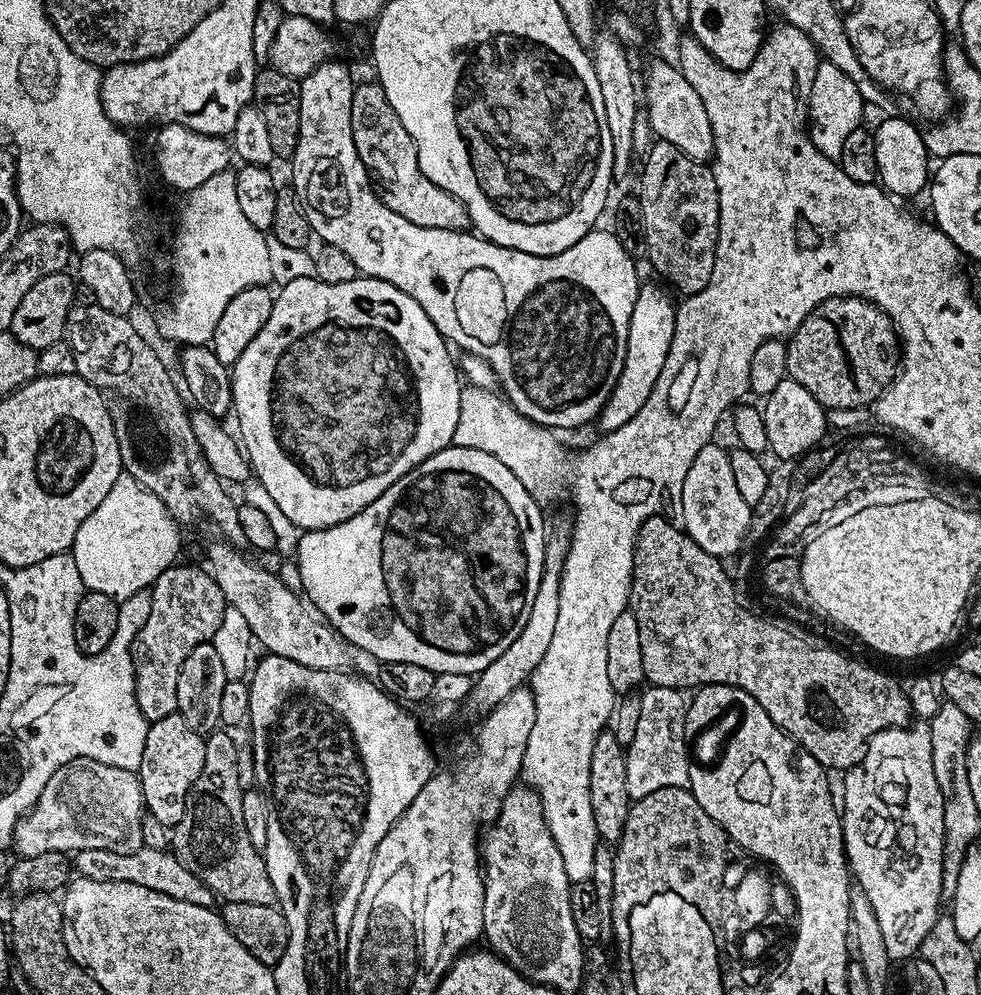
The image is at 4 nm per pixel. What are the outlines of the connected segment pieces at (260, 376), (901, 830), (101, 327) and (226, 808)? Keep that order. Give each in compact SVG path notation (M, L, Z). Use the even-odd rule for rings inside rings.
M357 275L350 282L327 284L310 277L298 278L281 287L275 293L273 309L266 319L265 325L254 335L238 359L230 366L232 377L232 406L234 417L240 423L239 439L243 451L251 465L255 479L266 488L267 494L278 510L286 514L286 518L300 530L319 530L354 518L374 498L384 491L398 478L402 478L414 466L418 466L427 456L433 456L438 450L449 447L454 438L454 430L459 414L459 394L462 387L458 375L458 364L450 353L447 340L430 322L426 310L410 298L398 286L390 286L390 282L382 282L373 276Z
M927 723L915 724L887 728L874 734L863 758L843 773L844 855L848 857L848 867L855 883L870 900L870 907L882 930L882 939L886 942L886 954L892 962L904 962L915 957L926 934L930 933L930 928L942 916L942 790L938 790L938 778L934 778L930 727Z
M80 302L72 307L66 318L64 335L70 350L74 350L75 375L81 376L83 380L90 382L90 386L100 391L110 410L123 471L133 476L146 490L150 490L150 494L157 496L181 525L187 526L205 516L221 532L220 536L227 543L243 549L246 545L246 534L242 534L242 522L238 522L237 501L232 501L224 493L225 485L203 457L202 447L194 436L189 405L177 381L166 372L161 362L158 362L157 355L146 342L142 342L140 335L130 326L127 315L119 316L110 310L99 308L95 302L87 303Z
M213 730L207 733L204 741L206 762L202 766L202 774L198 774L190 790L182 818L171 829L170 848L176 853L176 857L189 868L190 873L197 875L221 901L275 905L274 882L270 882L270 874L266 870L262 852L255 848L253 842L250 842L246 826L243 825L242 798L245 789L239 786L239 747L237 742L232 741L227 734L229 733L224 730Z

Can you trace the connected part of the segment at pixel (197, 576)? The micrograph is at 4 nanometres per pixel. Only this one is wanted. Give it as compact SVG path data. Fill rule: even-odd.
M177 562L152 583L150 618L136 636L132 665L136 675L136 701L149 722L161 720L176 712L178 674L186 654L194 646L211 641L222 622L226 607L222 590L211 573L203 567Z

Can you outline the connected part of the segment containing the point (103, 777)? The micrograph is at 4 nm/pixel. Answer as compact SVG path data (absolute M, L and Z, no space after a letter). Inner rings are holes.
M90 758L72 760L50 774L50 782L36 804L16 825L12 848L20 856L47 852L75 854L82 850L114 850L134 854L143 848L142 822L146 815L139 775L131 768L119 768Z

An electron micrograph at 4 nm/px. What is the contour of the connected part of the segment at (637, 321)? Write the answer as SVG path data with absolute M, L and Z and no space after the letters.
M641 283L636 290L636 301L630 314L628 331L622 336L622 356L624 361L620 364L620 373L612 384L612 393L604 404L604 409L599 409L594 424L601 429L601 433L616 432L626 426L646 406L658 378L662 374L662 366L666 366L666 354L670 350L670 342L674 336L676 325L677 305L672 304L668 297L669 289L656 284Z

